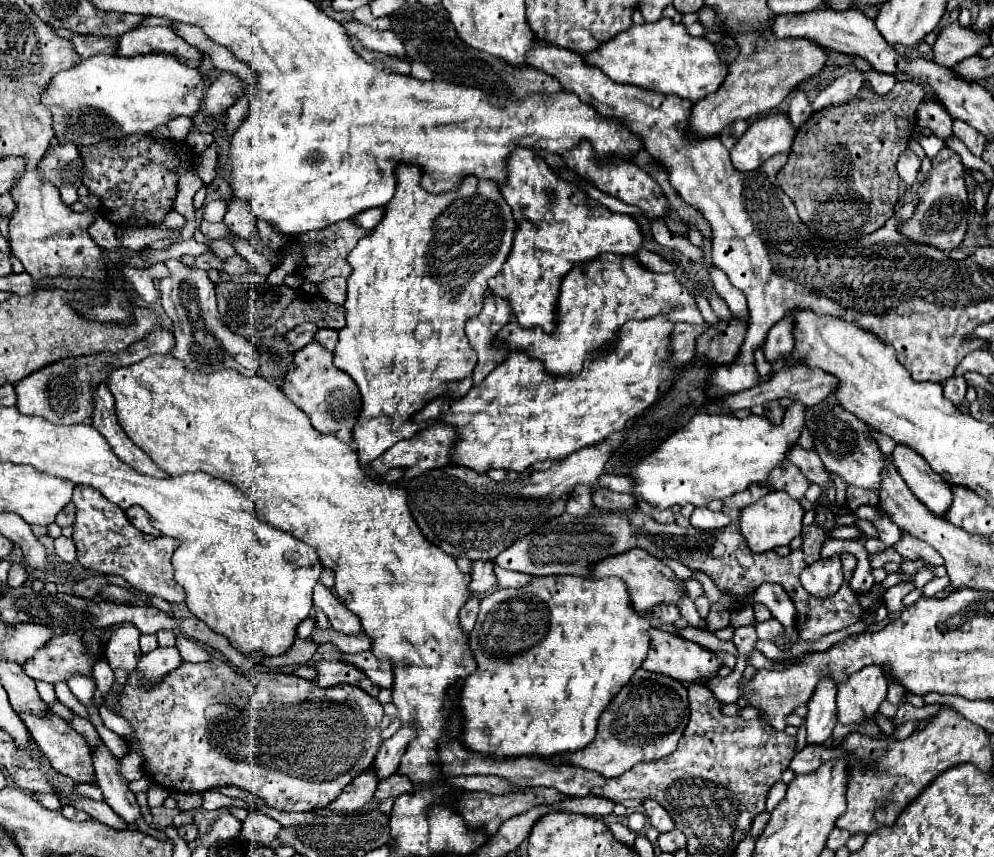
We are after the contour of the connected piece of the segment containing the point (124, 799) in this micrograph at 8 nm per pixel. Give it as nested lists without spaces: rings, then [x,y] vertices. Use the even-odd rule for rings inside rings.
[[[99,744],[93,752],[93,766],[97,776],[97,786],[103,792],[105,802],[129,824],[135,824],[137,816],[141,814],[135,794],[129,790],[127,780],[119,774],[121,760],[115,758],[105,744]]]

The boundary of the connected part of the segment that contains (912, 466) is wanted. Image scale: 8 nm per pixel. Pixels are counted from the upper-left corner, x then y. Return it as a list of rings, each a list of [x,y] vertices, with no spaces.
[[[897,446],[893,452],[893,464],[899,470],[901,478],[907,482],[911,492],[939,518],[945,518],[945,510],[949,510],[953,502],[953,492],[949,482],[945,482],[939,474],[933,474],[925,460],[905,446]]]

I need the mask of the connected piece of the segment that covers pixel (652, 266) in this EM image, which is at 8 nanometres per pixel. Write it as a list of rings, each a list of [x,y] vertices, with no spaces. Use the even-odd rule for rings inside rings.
[[[639,250],[635,258],[641,260],[641,266],[651,270],[651,272],[673,272],[673,266],[667,260],[663,260],[661,256],[657,256],[649,250]]]

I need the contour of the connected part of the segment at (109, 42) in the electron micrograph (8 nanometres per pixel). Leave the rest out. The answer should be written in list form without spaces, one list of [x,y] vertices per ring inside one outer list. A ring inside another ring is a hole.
[[[75,34],[71,42],[75,44],[75,50],[81,58],[91,58],[93,54],[117,54],[117,40],[113,38]]]

